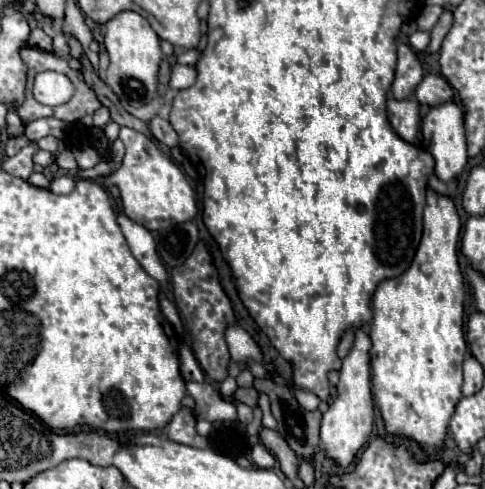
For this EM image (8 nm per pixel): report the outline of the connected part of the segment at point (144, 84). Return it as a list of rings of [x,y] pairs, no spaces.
[[[124,12],[106,24],[104,46],[110,54],[110,66],[106,70],[106,84],[120,98],[120,102],[134,108],[146,106],[158,92],[158,68],[162,60],[160,40],[150,28],[148,20],[136,12]]]

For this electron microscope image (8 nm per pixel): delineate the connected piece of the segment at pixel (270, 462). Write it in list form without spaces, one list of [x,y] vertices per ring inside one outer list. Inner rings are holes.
[[[256,444],[256,446],[252,448],[252,462],[254,462],[258,468],[272,468],[276,460],[272,458],[272,454],[270,454],[262,444]]]

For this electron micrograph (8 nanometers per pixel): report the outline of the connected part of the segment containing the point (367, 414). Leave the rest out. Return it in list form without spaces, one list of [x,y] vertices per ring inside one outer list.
[[[358,330],[354,348],[342,362],[338,398],[330,404],[328,412],[322,418],[320,442],[324,446],[324,454],[334,462],[334,466],[344,470],[354,464],[356,454],[368,444],[374,428],[374,402],[372,402],[372,390],[370,390],[370,354],[368,352],[370,352],[370,338],[362,330]]]

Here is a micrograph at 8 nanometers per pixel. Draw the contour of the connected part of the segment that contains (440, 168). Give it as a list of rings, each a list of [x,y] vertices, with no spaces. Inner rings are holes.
[[[450,102],[450,104],[444,104],[444,106],[432,108],[422,122],[422,134],[424,134],[424,148],[436,160],[434,174],[442,182],[450,182],[450,180],[458,178],[462,174],[466,162],[468,162],[466,138],[464,138],[464,116],[462,116],[460,106],[456,102]]]

